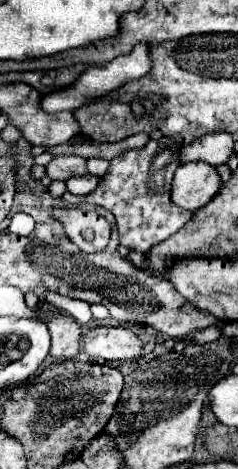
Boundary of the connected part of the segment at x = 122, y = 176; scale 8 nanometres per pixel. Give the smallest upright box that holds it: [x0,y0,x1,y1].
[63,137,193,253]

